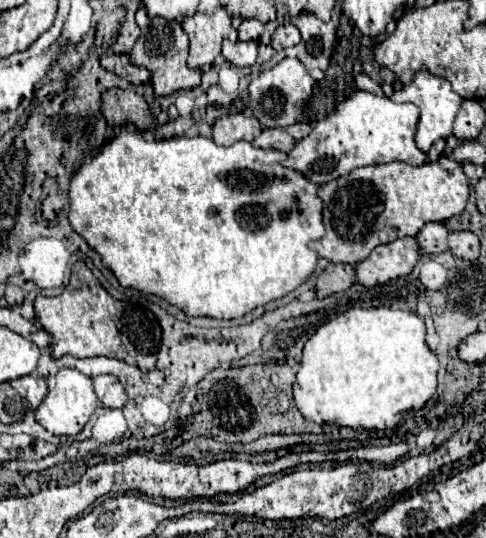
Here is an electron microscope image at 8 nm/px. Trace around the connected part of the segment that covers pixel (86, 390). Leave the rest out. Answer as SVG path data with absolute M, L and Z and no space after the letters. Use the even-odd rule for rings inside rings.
M62 368L52 386L50 386L50 392L46 394L46 398L42 400L42 404L38 406L36 410L36 420L52 434L58 434L58 436L74 436L78 434L84 424L88 422L88 418L94 414L94 410L100 406L98 402L98 396L94 392L94 386L92 386L92 380L88 376L84 376L82 372L74 370L74 368Z

